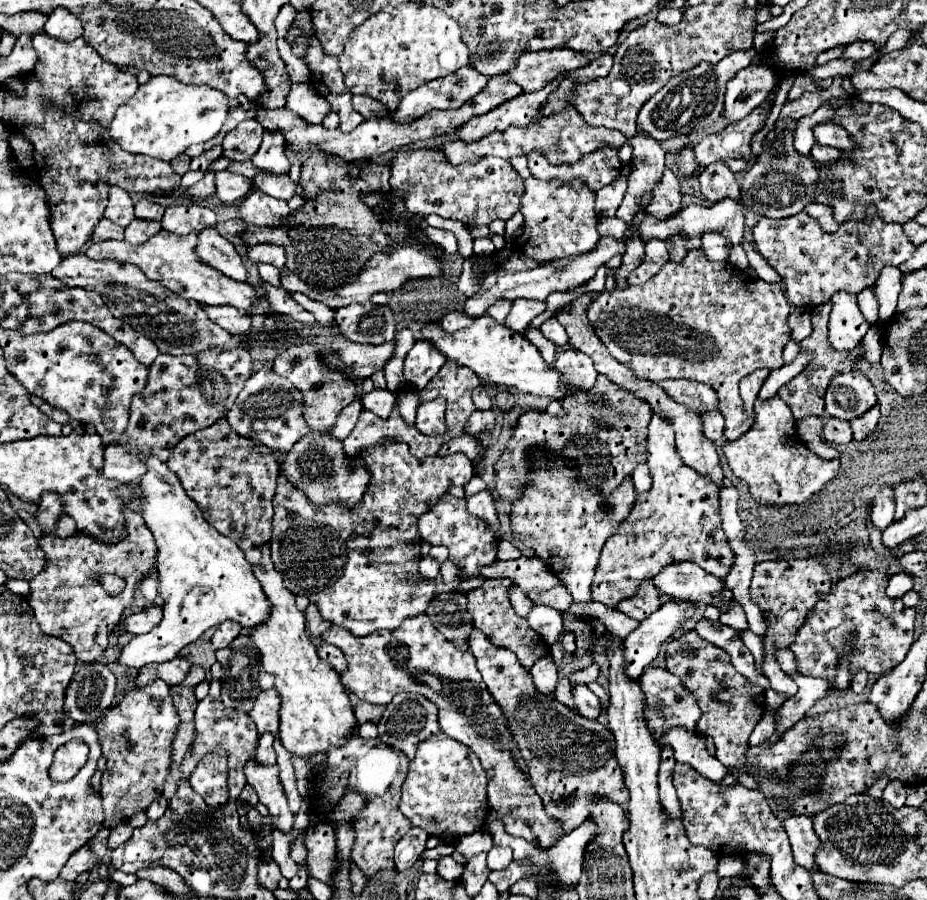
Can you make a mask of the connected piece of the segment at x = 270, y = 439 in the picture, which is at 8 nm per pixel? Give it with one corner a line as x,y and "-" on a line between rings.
260,368
248,378
248,384
244,384
226,420
242,436
248,436
250,440
260,442
282,454
288,454
298,440
302,440
306,434
312,432
304,420
302,392
294,388
294,384
288,378
274,374
272,368

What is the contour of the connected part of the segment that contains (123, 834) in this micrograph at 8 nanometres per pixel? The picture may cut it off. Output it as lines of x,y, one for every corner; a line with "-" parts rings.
120,824
120,826
112,828
110,838
108,838
108,848
118,848
126,840
130,840
130,836
132,836
132,826
130,824

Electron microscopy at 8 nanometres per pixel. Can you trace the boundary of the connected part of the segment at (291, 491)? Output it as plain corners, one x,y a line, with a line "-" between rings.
382,440
382,442
378,442
378,444
366,446
366,448
362,448
362,450
356,454
356,458
360,458
360,460
364,462
364,466
368,468
368,472
370,472
370,482
368,482
368,488
366,488
364,498
360,500
360,504
354,504
354,506
350,506
350,508
344,506
344,504
340,504
340,502
328,502
328,504
324,504
324,506
316,506
316,504
312,504
312,502
308,500
308,496
306,496
302,490
294,488
284,476
278,476
278,488
276,488
276,496
274,496
274,520
272,520
272,524
274,524
274,536
272,536
272,546
270,546
270,548
272,548
274,568
282,574
284,586
286,586
292,594
296,594
296,596
298,596
298,594
300,594
300,596
306,596
312,604
316,604
316,606
320,608
320,614
322,614
326,620
332,620
336,626
348,628
354,636
368,636
368,634
372,634
372,632
376,632
376,630
384,630
384,628
394,630
394,628
400,626
402,620
426,612
426,608
428,608
428,604
430,604
430,600
434,598
436,592
434,592
434,580
424,578
424,576
420,574
420,570
418,570
418,562
420,562
420,542
422,542
422,538
420,538
420,534
418,534
416,520
418,520
418,516
420,516
422,512
426,512
426,508
430,508
444,492
448,492
450,486
464,486
464,484
470,482
470,478
472,478
474,474
472,474
472,462
470,462
464,454
460,454
460,452
450,454
450,456
446,456
446,458
440,458
440,456
416,458
416,456
410,454
408,444
404,444
404,442
400,442
400,440

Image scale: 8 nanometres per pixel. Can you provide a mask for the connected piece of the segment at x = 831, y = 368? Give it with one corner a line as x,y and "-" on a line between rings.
826,302
822,304
820,308
814,308
812,310
812,336
802,340
800,342
801,352
809,354
816,354
812,364
802,370
796,378
792,378
788,384
784,384
780,390
778,390
778,396
790,406
792,414
796,420
808,416
808,414
814,414
814,416
822,416
824,414
824,392
830,384
830,380
836,376
836,374
842,374
842,372
850,372
856,368
856,362
864,358
864,346
858,344
852,352
836,352
830,342
828,342
828,316
830,316
830,308
832,308
832,302

